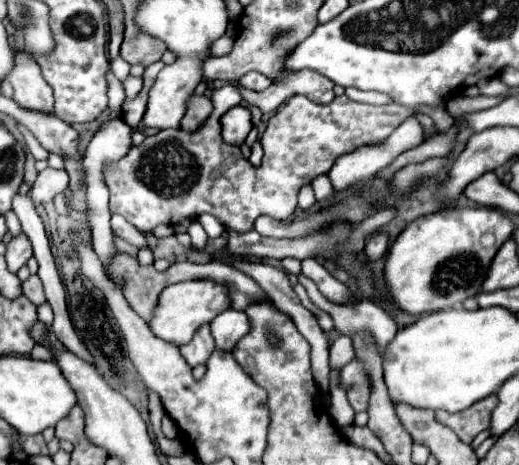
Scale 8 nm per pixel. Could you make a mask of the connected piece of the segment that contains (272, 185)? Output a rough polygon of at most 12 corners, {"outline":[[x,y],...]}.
{"outline":[[289,98],[253,166],[219,136],[161,130],[105,170],[111,212],[141,232],[201,214],[247,232],[413,112]]}

